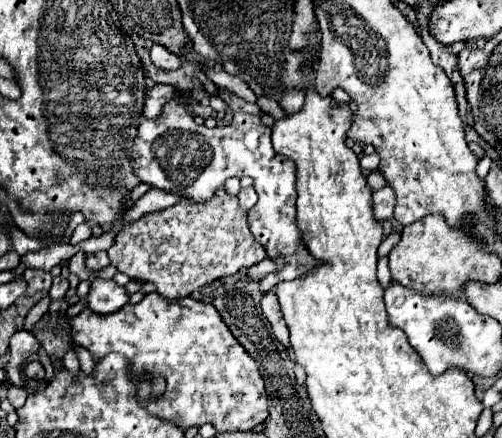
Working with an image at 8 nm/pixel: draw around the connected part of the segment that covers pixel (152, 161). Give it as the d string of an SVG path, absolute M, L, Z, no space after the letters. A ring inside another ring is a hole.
M223 89L221 91L225 103L233 105L233 123L229 127L213 127L207 129L205 125L197 125L191 117L191 113L187 109L183 109L181 103L181 93L175 95L175 99L171 103L167 103L167 107L163 109L163 115L155 121L141 121L141 125L137 127L137 137L133 141L131 147L131 161L133 161L133 173L147 185L151 187L163 187L165 191L179 191L183 197L187 199L195 199L195 201L207 201L207 197L211 197L211 193L215 193L215 189L225 184L227 177L235 177L235 175L251 175L253 177L253 185L257 189L259 201L255 203L255 207L251 209L251 233L253 237L265 247L267 257L269 259L285 259L285 267L277 273L269 273L263 277L263 281L259 283L261 293L273 291L277 283L287 281L287 279L297 279L305 273L309 273L315 265L319 265L319 261L307 251L301 231L297 227L295 221L295 163L291 159L287 159L285 155L279 155L273 151L271 147L271 129L267 125L261 123L261 109L255 103L247 103L245 99L233 95L231 91Z

